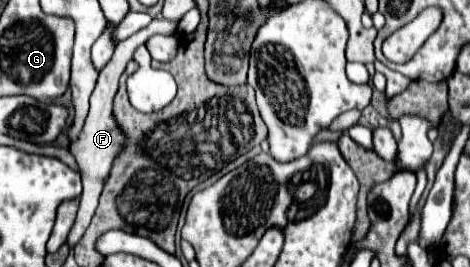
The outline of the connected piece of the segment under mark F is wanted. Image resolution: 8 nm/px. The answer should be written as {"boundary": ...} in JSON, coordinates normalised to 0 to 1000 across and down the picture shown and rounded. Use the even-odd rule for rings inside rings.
{"boundary":[[[332,67],[323,75],[311,105],[302,105],[298,120],[281,127],[277,142],[260,150],[251,172],[247,172],[247,195],[238,210],[238,225],[213,262],[213,292],[209,292],[209,315],[191,360],[191,419],[187,419],[187,442],[179,457],[179,479],[170,494],[170,517],[149,547],[153,554],[153,577],[170,622],[170,652],[174,652],[174,689],[179,689],[179,712],[174,712],[174,742],[170,742],[170,779],[166,779],[166,809],[162,809],[162,831],[149,861],[149,884],[145,884],[145,914],[149,921],[162,921],[162,906],[174,891],[179,861],[187,854],[196,809],[200,809],[200,787],[209,772],[209,742],[213,742],[213,719],[217,719],[217,689],[221,689],[221,667],[230,659],[234,629],[238,629],[238,607],[247,599],[247,584],[264,562],[268,532],[272,532],[272,502],[264,502],[264,479],[247,457],[247,434],[238,427],[238,397],[243,397],[243,360],[247,360],[247,337],[251,337],[251,292],[255,277],[264,270],[268,240],[285,217],[285,195],[298,165],[315,157],[315,142],[332,135],[332,127],[370,127],[374,120],[374,82],[366,75],[353,75],[353,67]]]}

